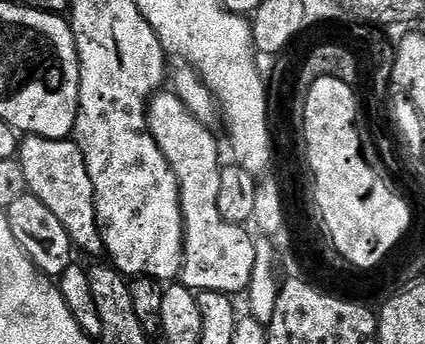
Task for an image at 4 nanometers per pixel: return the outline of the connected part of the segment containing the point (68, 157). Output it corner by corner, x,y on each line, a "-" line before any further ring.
27,136
19,146
18,160
24,169
29,194
56,215
67,229
73,246
92,257
103,256
105,246
98,230
93,184
86,171
85,157
75,140
48,140
45,137

